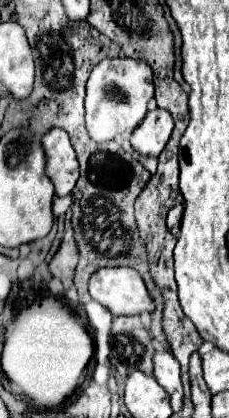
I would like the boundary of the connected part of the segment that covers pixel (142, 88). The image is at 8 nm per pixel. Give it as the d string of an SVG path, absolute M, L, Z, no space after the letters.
M106 58L96 64L86 84L86 130L98 144L114 140L136 130L148 112L148 102L154 98L152 68L142 60Z

